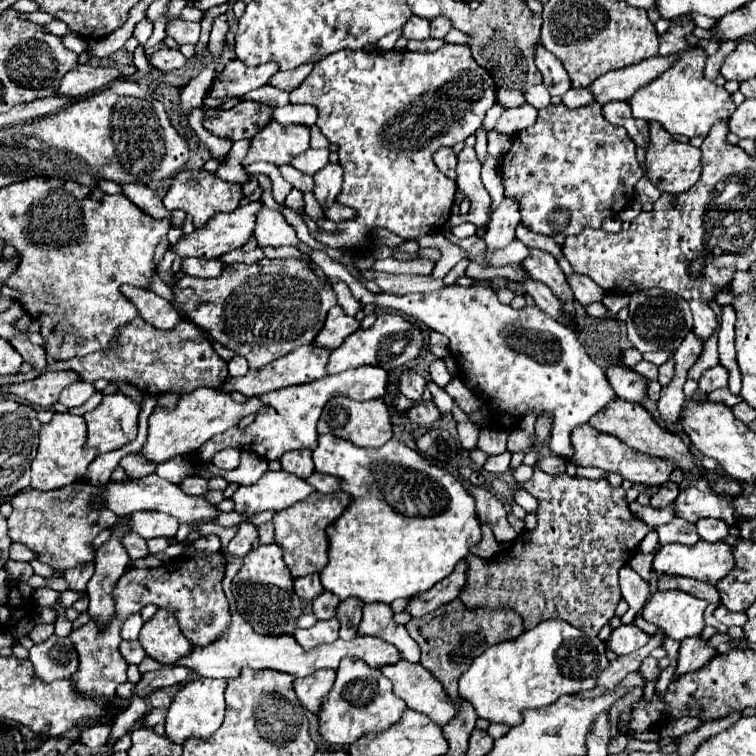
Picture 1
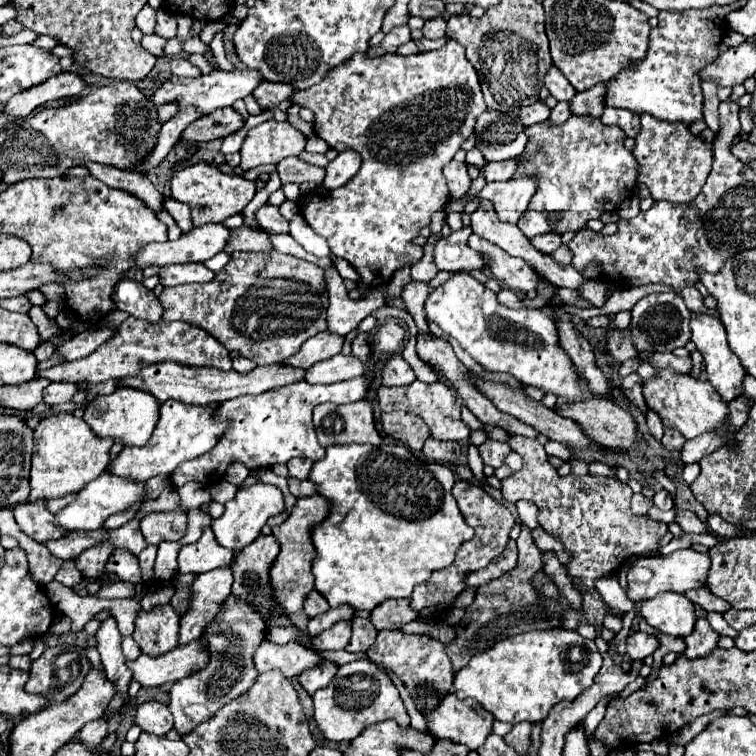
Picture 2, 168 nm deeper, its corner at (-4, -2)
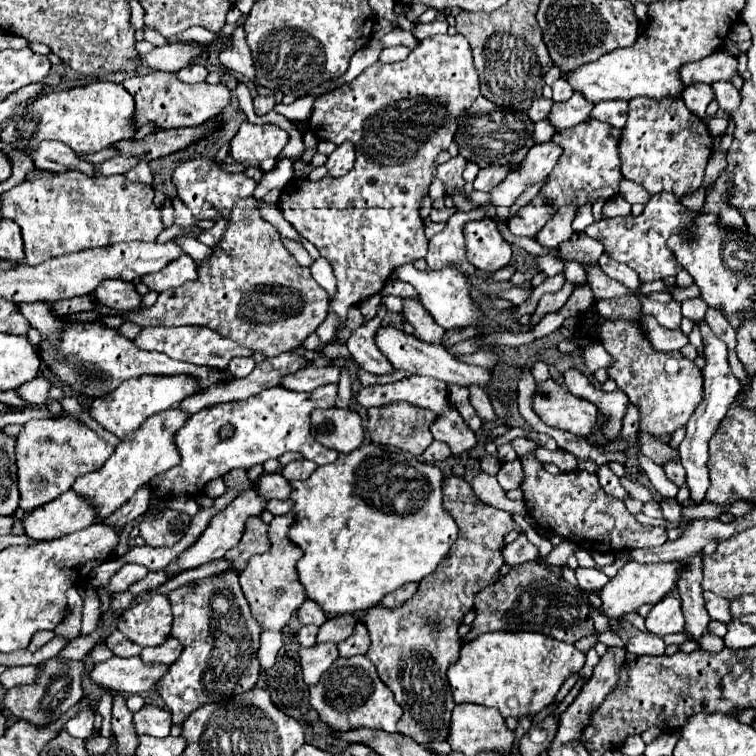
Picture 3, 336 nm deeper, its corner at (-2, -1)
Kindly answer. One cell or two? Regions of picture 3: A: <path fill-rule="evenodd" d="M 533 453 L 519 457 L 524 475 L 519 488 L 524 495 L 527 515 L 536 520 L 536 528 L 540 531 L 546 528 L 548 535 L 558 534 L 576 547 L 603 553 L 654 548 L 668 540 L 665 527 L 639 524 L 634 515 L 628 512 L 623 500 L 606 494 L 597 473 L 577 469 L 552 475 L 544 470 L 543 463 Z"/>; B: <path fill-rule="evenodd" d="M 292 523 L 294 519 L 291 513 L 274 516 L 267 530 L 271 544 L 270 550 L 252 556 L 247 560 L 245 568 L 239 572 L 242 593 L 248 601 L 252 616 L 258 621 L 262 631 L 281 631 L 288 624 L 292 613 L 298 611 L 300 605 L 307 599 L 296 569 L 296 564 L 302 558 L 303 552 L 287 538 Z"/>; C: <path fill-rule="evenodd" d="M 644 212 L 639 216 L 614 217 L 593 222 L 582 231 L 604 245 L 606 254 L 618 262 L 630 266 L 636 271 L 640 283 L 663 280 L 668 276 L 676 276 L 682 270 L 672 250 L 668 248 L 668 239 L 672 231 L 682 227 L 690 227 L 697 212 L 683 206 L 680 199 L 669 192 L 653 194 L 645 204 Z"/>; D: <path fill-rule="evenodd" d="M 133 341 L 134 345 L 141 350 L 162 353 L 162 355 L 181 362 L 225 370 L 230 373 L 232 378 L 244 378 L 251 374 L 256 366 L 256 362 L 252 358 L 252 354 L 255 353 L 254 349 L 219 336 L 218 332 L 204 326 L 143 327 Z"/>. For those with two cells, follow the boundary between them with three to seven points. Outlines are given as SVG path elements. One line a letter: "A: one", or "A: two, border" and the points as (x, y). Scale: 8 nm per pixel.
A: one
B: one
C: one
D: two, border (251, 357), (234, 357), (225, 369)

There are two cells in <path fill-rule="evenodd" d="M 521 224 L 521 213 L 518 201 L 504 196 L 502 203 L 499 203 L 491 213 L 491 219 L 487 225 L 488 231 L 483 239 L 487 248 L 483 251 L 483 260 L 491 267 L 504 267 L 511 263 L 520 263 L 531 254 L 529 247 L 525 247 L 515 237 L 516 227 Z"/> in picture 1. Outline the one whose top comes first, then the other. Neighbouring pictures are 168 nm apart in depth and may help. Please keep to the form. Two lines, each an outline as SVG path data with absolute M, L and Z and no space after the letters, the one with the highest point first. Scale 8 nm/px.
M504 196L502 203L492 211L488 231L483 237L487 248L496 250L508 246L516 239L515 232L519 224L521 213L518 201Z
M514 239L514 241L504 248L496 250L485 248L485 251L483 251L483 260L485 260L487 265L498 268L510 265L511 263L522 264L529 254L531 254L529 247L525 247L518 239Z

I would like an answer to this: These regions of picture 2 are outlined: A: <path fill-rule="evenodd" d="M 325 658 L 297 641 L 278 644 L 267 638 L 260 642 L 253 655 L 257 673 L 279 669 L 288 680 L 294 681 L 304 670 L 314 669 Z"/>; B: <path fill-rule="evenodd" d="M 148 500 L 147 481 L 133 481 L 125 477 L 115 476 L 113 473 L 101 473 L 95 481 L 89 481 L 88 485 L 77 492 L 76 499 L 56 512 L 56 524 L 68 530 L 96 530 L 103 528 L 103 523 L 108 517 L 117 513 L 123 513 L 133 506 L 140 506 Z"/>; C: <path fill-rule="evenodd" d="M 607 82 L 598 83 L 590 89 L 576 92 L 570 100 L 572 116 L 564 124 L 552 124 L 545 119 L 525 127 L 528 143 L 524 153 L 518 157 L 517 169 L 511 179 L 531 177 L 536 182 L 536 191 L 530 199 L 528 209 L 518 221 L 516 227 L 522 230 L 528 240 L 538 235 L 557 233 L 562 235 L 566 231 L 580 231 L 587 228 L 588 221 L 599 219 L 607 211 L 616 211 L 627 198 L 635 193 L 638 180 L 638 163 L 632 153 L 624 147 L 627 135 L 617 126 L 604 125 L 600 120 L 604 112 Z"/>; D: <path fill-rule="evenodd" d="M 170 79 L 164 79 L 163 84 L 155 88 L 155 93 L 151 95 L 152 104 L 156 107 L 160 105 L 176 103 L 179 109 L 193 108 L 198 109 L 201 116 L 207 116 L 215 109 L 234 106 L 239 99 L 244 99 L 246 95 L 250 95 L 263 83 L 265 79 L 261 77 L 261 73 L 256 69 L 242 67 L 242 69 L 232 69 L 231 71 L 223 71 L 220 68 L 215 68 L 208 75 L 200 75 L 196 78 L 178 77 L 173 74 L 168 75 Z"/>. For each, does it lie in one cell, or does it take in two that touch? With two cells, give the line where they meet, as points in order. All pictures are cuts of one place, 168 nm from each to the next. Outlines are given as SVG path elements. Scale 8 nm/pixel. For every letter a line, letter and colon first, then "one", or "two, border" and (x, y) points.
A: one
B: one
C: two, border (573, 114), (588, 114), (599, 117)
D: one

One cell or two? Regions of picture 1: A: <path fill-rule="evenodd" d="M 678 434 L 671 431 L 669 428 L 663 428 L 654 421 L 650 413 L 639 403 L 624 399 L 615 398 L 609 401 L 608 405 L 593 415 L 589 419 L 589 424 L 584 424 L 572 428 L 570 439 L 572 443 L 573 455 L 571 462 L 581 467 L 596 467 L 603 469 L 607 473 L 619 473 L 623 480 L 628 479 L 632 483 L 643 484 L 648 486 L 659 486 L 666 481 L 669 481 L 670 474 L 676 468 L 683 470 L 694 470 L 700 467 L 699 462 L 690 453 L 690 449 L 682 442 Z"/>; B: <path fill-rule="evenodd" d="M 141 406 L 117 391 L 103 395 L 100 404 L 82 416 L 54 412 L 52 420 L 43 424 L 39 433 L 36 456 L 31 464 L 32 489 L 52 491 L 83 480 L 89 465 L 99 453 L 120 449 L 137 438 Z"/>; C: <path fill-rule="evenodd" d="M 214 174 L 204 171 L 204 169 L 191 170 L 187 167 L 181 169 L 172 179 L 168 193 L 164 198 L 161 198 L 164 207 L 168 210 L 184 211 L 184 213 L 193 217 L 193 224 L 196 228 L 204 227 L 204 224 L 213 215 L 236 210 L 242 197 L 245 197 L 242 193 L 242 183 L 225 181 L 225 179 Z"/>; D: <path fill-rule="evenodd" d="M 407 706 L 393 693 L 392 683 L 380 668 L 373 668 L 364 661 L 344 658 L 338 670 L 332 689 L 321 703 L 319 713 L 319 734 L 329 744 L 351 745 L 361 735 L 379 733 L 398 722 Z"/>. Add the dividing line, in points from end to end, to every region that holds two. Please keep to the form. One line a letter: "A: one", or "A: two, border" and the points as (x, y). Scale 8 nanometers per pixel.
A: two, border (589, 424), (615, 436), (631, 448), (661, 458), (669, 458), (677, 467)
B: two, border (82, 416), (86, 424), (85, 444), (88, 447), (94, 447), (99, 452)
C: one
D: one

